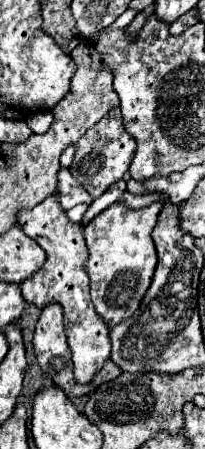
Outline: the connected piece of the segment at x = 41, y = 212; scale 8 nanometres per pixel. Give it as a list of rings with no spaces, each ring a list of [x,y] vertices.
[[[51,195],[43,203],[33,209],[19,213],[21,229],[35,239],[43,251],[47,253],[45,265],[37,271],[37,275],[25,279],[21,283],[23,297],[40,309],[46,307],[51,301],[57,301],[63,307],[65,315],[65,333],[69,339],[69,349],[73,355],[75,367],[75,381],[81,385],[89,385],[95,373],[103,367],[111,353],[109,329],[103,319],[97,315],[91,295],[89,295],[89,275],[85,273],[85,263],[89,259],[89,251],[83,239],[83,229],[79,223],[71,223],[65,215],[65,209],[57,203],[57,195]]]

